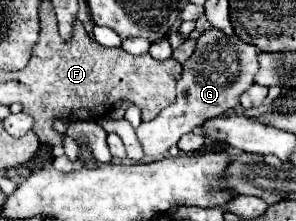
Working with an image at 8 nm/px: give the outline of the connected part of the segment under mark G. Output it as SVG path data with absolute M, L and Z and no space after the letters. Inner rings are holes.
M218 28L204 30L196 40L194 54L182 64L182 74L176 82L176 102L164 108L154 120L142 122L136 128L144 152L164 154L184 134L202 126L208 118L218 118L220 114L236 106L242 92L246 92L254 84L254 76L258 70L258 54L260 50L256 46L242 42L234 34L228 36Z

